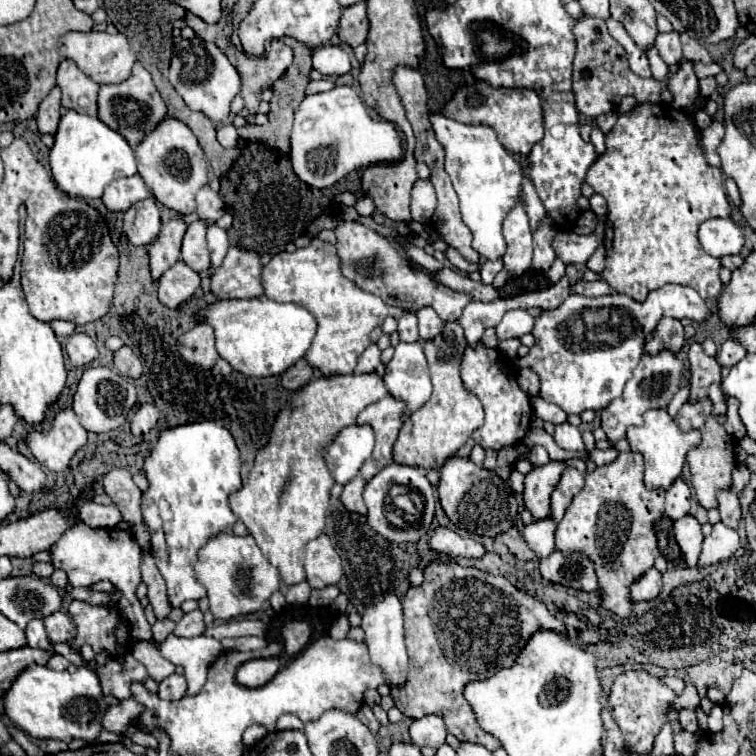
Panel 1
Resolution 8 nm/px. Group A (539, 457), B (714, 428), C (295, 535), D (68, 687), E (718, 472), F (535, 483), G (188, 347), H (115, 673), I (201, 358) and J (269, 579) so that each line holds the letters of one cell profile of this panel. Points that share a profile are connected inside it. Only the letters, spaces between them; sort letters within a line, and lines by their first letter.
A
B E
C
D
F
G I
H
J

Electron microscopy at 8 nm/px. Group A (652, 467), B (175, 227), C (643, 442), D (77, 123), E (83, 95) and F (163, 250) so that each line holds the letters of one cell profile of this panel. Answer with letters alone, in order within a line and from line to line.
A C
B F
D
E

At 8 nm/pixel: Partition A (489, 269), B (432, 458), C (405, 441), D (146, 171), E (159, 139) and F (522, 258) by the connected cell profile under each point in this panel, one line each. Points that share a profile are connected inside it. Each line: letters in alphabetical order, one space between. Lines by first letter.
A
B C
D E
F

